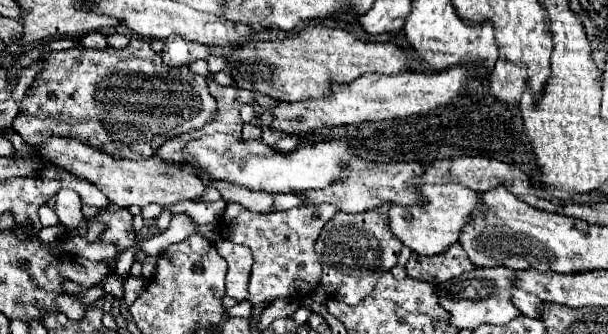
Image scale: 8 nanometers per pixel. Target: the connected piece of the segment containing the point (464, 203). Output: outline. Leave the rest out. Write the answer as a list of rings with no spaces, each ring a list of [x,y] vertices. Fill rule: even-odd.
[[[423,183],[421,189],[417,189],[417,193],[421,193],[423,203],[391,205],[391,209],[389,209],[389,229],[413,253],[419,253],[419,255],[443,253],[449,245],[459,241],[459,231],[471,219],[473,209],[477,205],[481,205],[481,201],[477,197],[479,193],[473,191],[473,189],[467,189],[463,185],[457,185],[457,183],[443,183],[443,185]]]

